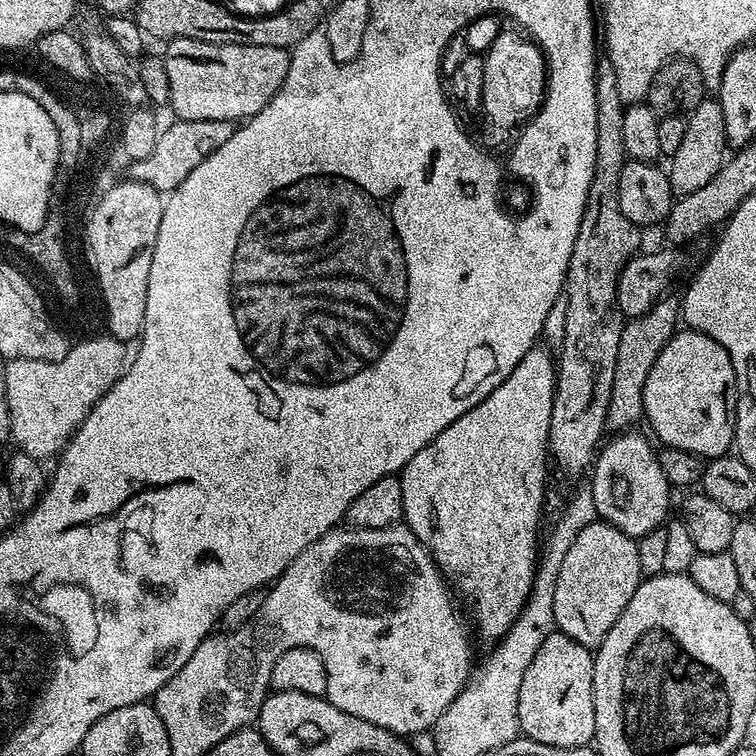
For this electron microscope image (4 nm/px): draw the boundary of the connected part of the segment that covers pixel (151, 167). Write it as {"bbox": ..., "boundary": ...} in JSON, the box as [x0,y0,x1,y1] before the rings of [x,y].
{"bbox":[142,119,237,194],"boundary":[[[177,119],[175,123],[161,131],[158,142],[154,142],[153,152],[146,158],[142,158],[144,161],[142,182],[154,186],[154,190],[158,190],[161,194],[170,194],[175,188],[182,186],[182,182],[186,182],[194,166],[210,158],[210,154],[214,154],[218,146],[223,146],[237,129],[237,125],[231,120]]]}

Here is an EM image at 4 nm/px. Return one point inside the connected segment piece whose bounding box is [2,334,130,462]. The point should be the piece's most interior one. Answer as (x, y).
(47, 401)

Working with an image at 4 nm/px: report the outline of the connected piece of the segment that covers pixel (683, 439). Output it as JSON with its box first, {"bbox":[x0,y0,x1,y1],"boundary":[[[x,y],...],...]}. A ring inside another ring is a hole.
{"bbox":[644,330,736,458],"boundary":[[[677,330],[670,342],[662,346],[662,354],[658,354],[650,375],[646,377],[644,420],[652,427],[651,435],[657,441],[661,440],[661,445],[686,450],[701,458],[715,458],[725,455],[736,439],[736,397],[736,375],[730,354],[706,334]]]}

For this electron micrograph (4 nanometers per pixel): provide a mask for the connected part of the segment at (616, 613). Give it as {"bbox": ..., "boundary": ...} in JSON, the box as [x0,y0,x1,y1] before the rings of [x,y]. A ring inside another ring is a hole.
{"bbox":[554,518,641,648],"boundary":[[[598,518],[574,538],[562,570],[558,570],[558,586],[554,586],[554,622],[558,631],[584,648],[599,648],[610,634],[610,626],[626,610],[626,602],[634,598],[641,579],[636,540]]]}

